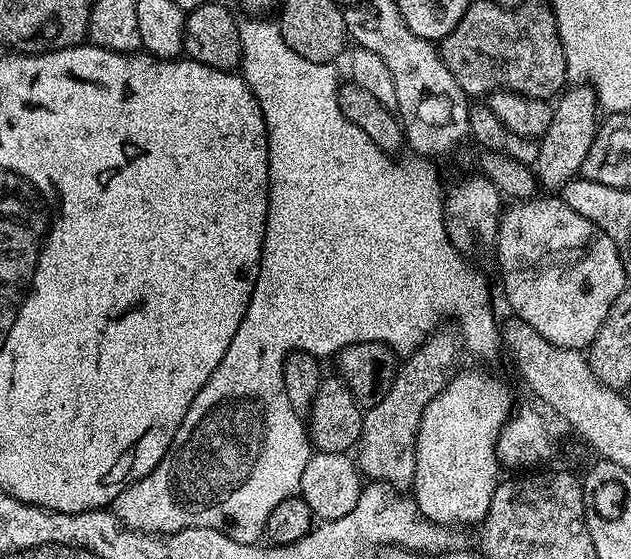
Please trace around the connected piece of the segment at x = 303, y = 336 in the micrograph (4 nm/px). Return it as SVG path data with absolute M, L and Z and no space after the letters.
M245 17L238 22L241 34L240 74L245 84L253 90L253 95L263 109L263 117L267 125L267 141L269 142L269 208L267 209L267 225L265 240L261 250L261 268L255 281L255 289L249 298L247 313L243 321L239 321L239 329L235 329L235 337L231 337L231 345L227 345L227 353L223 353L223 361L211 373L211 377L199 389L195 401L191 401L191 409L187 409L187 417L179 425L167 453L159 461L159 465L149 475L134 478L111 504L111 510L126 527L134 531L147 531L158 535L166 535L188 527L206 527L222 531L240 543L257 543L264 536L267 517L281 501L296 496L300 492L300 481L303 469L306 468L311 456L311 442L306 424L295 409L291 409L291 401L287 401L287 393L283 385L283 365L291 351L306 351L308 355L318 357L336 356L347 345L375 341L385 343L393 348L398 356L408 357L417 347L423 345L433 332L442 326L444 319L454 315L465 330L464 346L473 351L485 351L493 342L498 342L499 335L493 332L493 307L489 304L489 283L461 256L462 252L454 246L449 237L445 222L446 188L441 188L441 175L432 158L412 157L402 163L396 163L386 148L380 147L363 133L356 123L347 121L337 100L339 78L333 63L316 63L307 61L307 57L299 57L295 49L287 45L281 36L280 26L269 17Z

